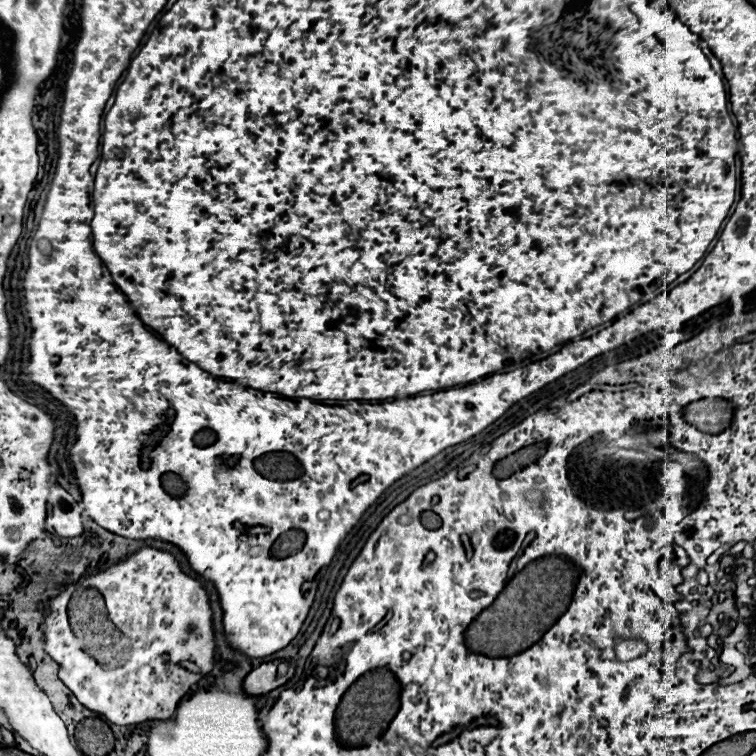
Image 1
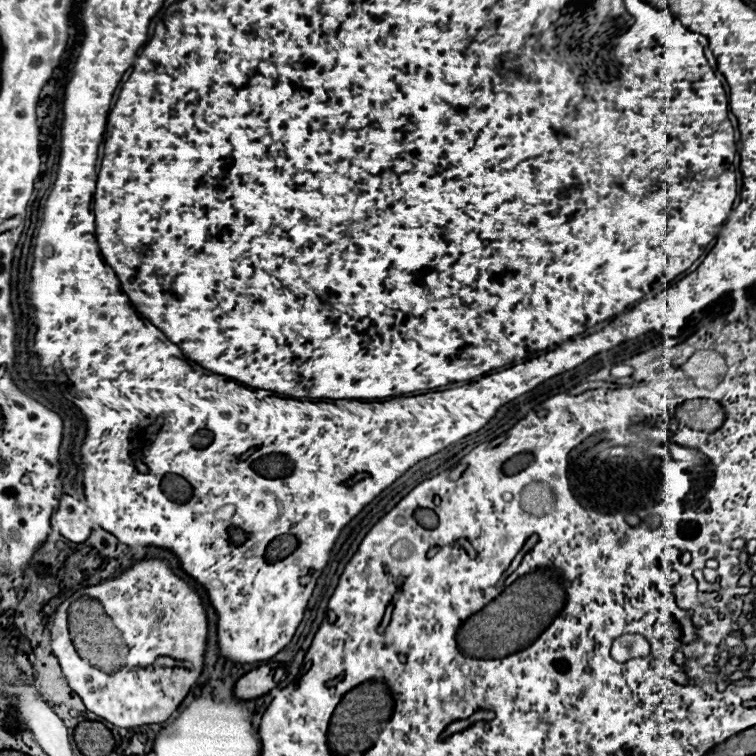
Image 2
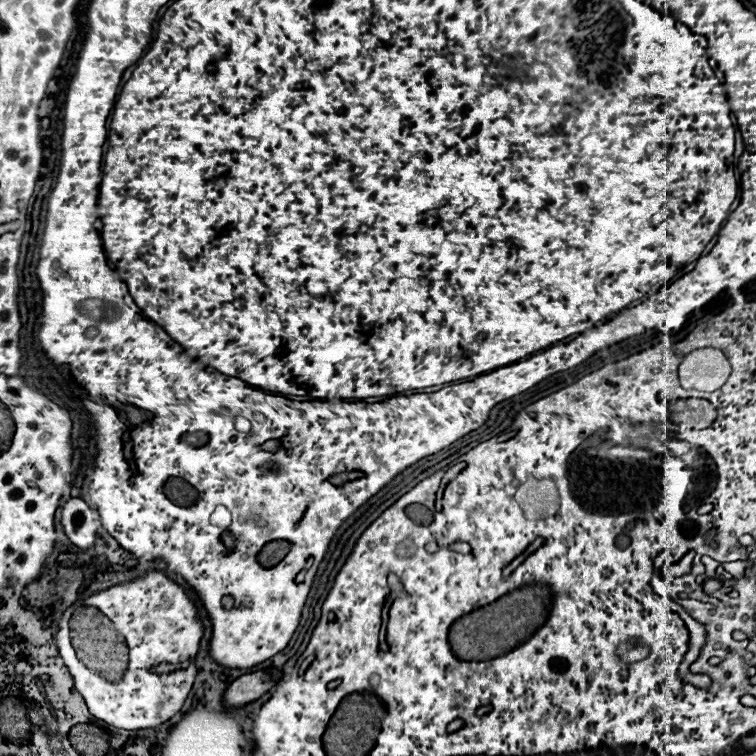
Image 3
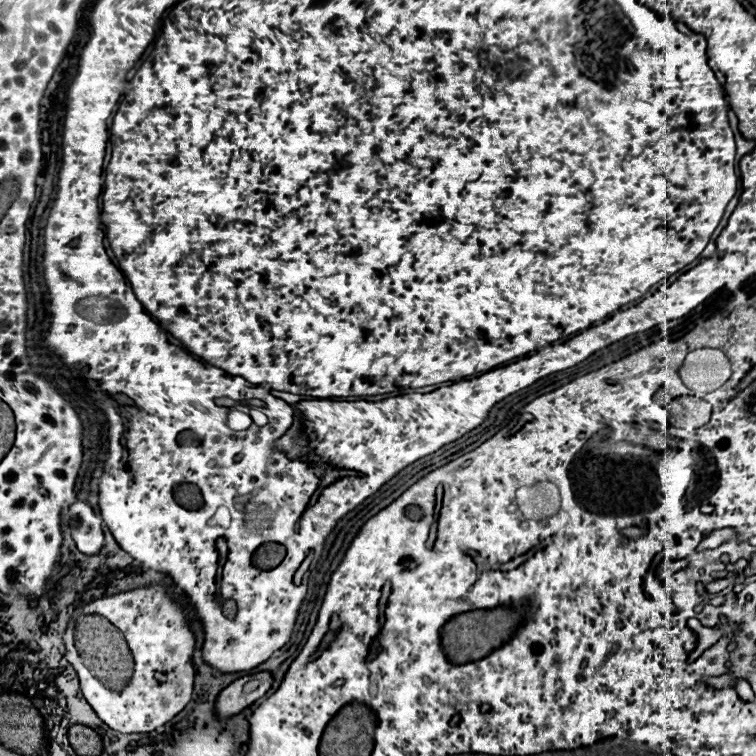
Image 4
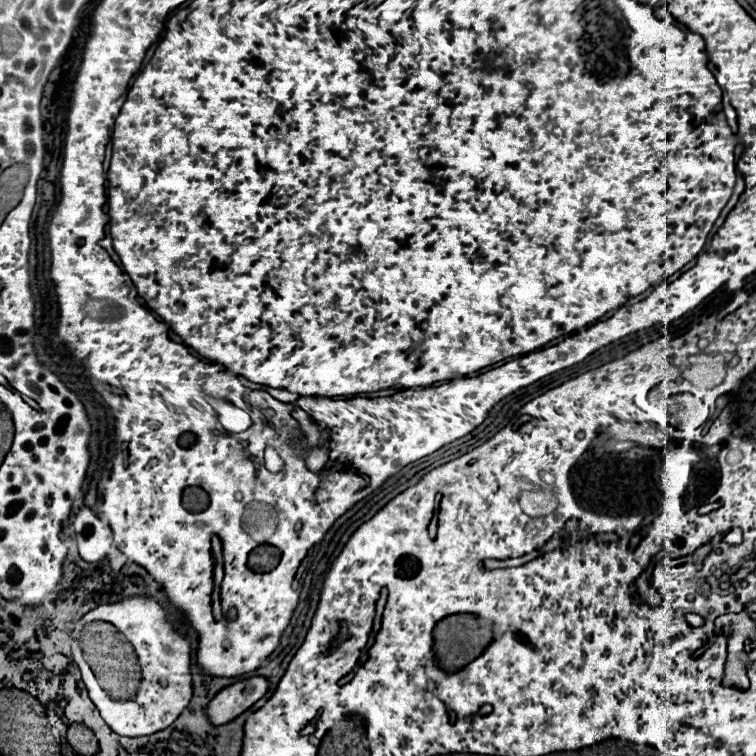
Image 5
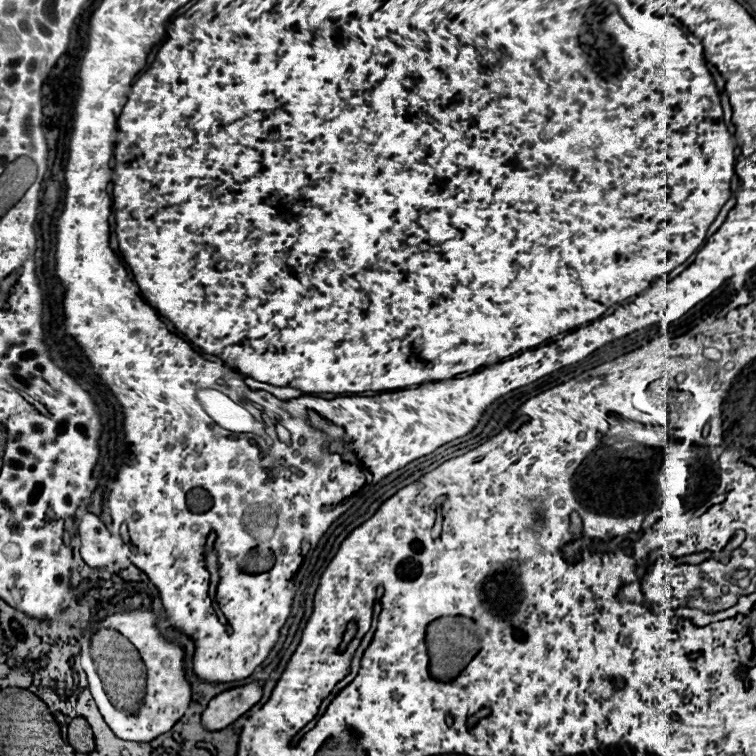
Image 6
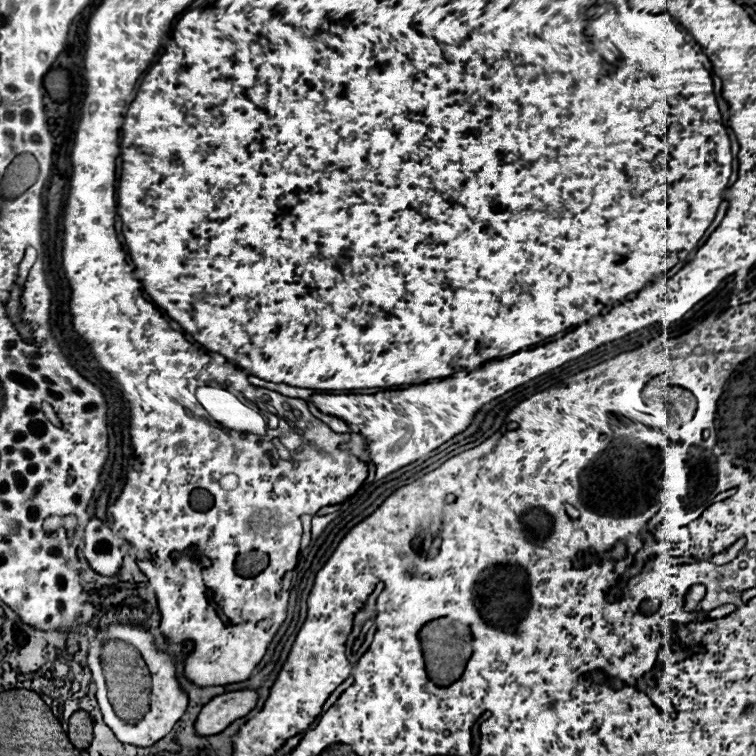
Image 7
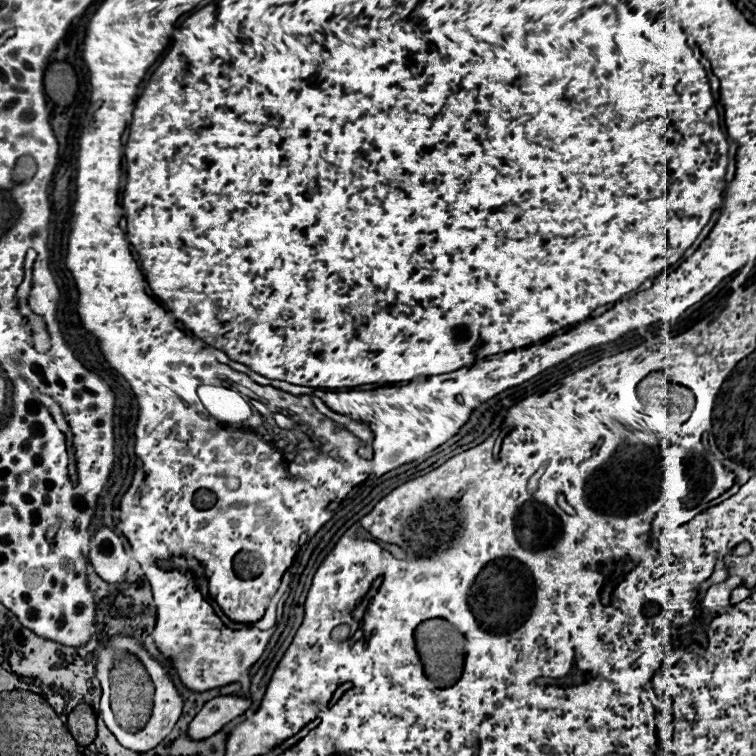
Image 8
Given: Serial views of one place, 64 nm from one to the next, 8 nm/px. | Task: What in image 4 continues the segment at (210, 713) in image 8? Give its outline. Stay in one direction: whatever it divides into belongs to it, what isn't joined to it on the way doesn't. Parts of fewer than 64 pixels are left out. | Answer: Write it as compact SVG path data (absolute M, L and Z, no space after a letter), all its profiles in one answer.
M258 672L234 680L220 692L216 700L216 714L220 718L228 718L232 714L242 712L246 706L264 696L272 688L272 682L274 676L270 672Z

